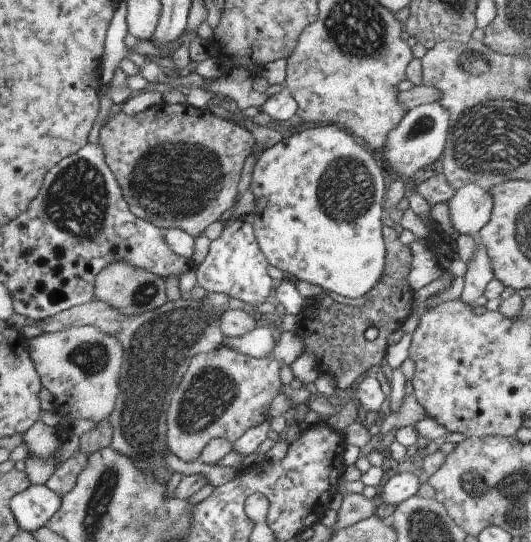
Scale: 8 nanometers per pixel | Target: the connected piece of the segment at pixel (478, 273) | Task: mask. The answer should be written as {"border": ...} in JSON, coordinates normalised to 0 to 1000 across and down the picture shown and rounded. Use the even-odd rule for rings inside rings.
{"border":[[[902,430],[889,437],[898,445],[898,454],[895,454],[891,476],[879,485],[876,528],[866,548],[866,554],[876,559],[893,557],[910,546],[917,524],[928,515],[928,494],[925,494],[925,480],[917,472],[917,458],[910,454],[910,443]]]}

